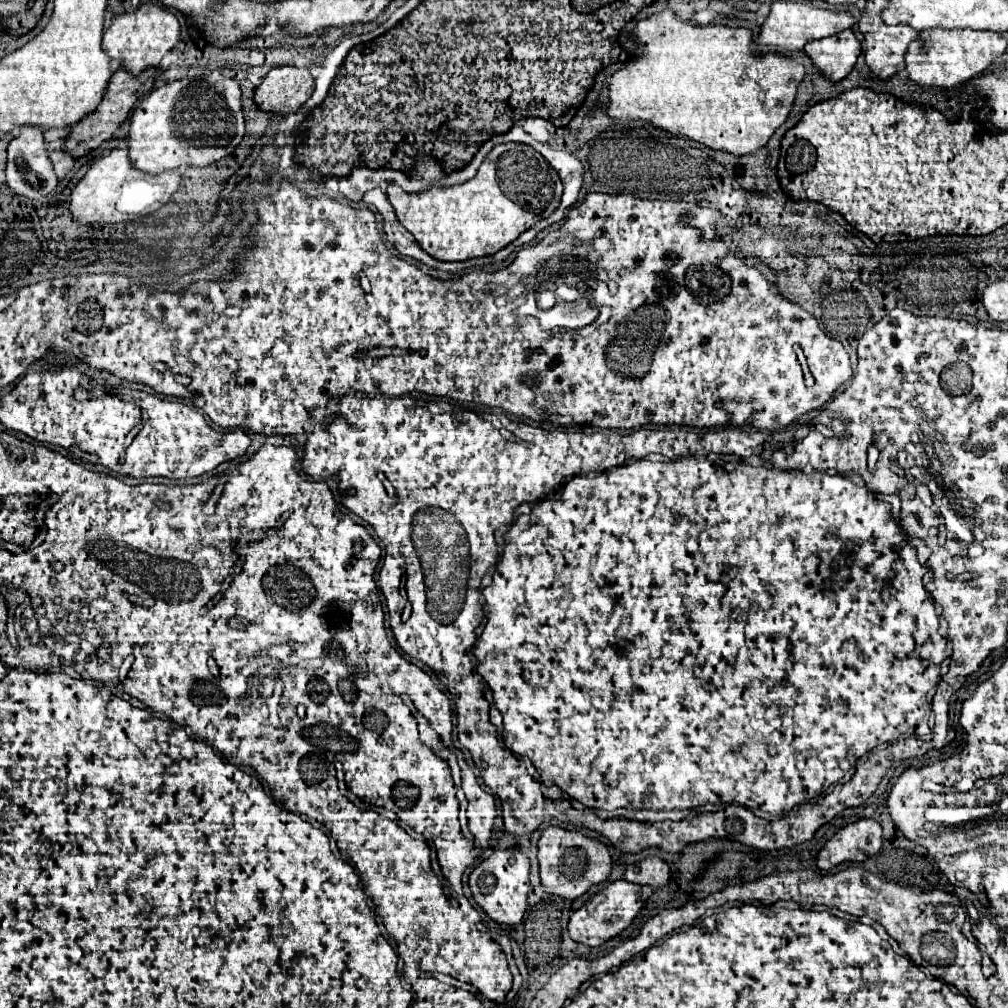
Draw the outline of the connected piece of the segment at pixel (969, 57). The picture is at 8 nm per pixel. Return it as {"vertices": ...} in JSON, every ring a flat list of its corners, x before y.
{"vertices":[[929,28,921,30,919,38,909,44,905,52,909,78,921,86,951,88,971,80,973,76,987,70,1005,52,1005,40,999,32,991,30,971,30,971,28]]}

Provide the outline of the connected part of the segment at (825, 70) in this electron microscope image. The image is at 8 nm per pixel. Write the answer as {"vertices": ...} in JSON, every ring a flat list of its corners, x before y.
{"vertices":[[843,30,829,38,811,40,803,50,827,80,839,82,853,70,861,52,861,42,851,30]]}

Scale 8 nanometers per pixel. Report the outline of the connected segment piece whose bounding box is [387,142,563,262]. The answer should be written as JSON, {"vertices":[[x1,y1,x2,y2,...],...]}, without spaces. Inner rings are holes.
{"vertices":[[499,144,483,160,473,180,443,188,433,186,421,194,407,194,397,184,389,184,387,196,397,212,397,220,415,236,429,256,441,262,463,262,479,256,493,256,521,232,541,218,553,214,561,202,561,178,545,158,525,144],[503,178,503,190,499,184]]}

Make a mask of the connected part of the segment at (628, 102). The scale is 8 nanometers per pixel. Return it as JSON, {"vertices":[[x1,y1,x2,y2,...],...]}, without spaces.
{"vertices":[[663,10,639,20,631,30,633,40,643,48,643,54,617,70,609,80,607,116,613,120,643,120,663,132,695,140,715,150,729,152,733,156,745,156,763,148,773,132,787,120,795,100,799,82,805,76,805,68,779,54,753,56,751,54,751,30,727,28,727,26,693,26,679,20,673,12]]}

